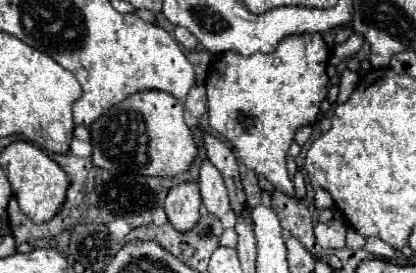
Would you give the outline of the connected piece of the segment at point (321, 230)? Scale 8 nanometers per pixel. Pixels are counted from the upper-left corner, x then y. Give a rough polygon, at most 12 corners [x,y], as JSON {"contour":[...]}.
{"contour":[[344,220],[318,222],[316,242],[322,248],[344,248]]}

